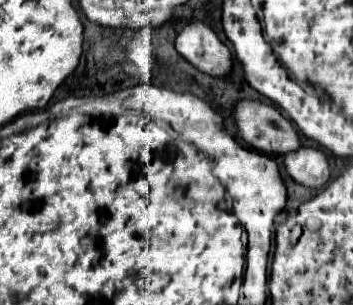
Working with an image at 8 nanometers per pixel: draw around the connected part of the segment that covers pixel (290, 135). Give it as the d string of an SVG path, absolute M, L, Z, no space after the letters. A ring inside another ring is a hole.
M239 101L235 107L235 123L245 143L259 153L283 155L301 147L295 125L273 105L259 101Z

